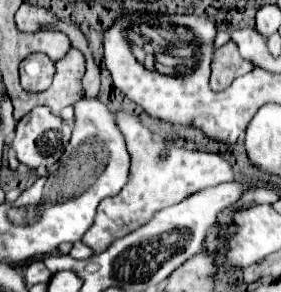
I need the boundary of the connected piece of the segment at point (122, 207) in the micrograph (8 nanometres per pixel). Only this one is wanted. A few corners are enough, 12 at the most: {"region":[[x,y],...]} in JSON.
{"region":[[125,138],[131,180],[99,204],[95,254],[161,208],[233,180],[219,154]]}

